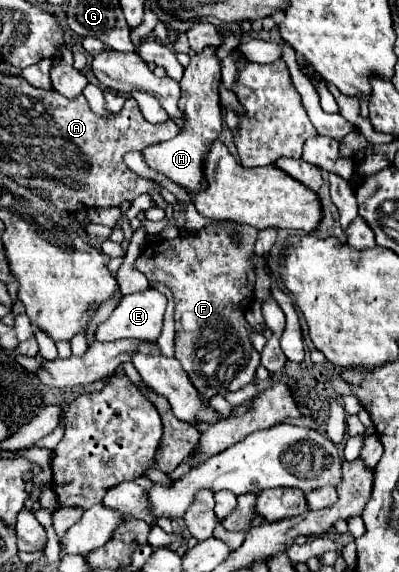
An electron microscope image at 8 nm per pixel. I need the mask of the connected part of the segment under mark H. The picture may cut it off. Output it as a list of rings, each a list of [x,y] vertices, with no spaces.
[[[204,49],[196,53],[190,61],[190,65],[184,69],[184,77],[180,81],[180,101],[178,109],[182,109],[184,125],[180,133],[164,143],[158,143],[154,147],[146,147],[142,151],[144,161],[154,171],[168,177],[172,183],[180,185],[188,195],[194,195],[202,189],[206,189],[206,177],[204,177],[204,161],[210,151],[210,145],[214,139],[218,139],[222,131],[222,111],[220,111],[220,99],[218,99],[218,85],[220,85],[220,61],[216,57],[216,49]]]

